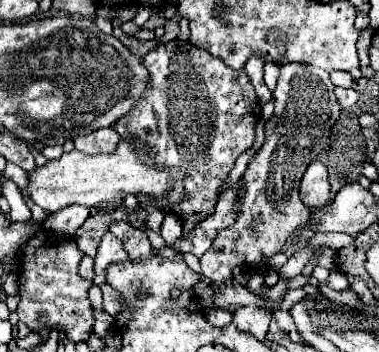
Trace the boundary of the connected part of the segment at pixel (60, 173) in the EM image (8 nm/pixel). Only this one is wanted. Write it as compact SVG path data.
M120 139L112 153L88 155L74 149L70 153L64 153L58 161L48 161L44 167L36 167L34 171L30 171L30 185L26 193L32 197L36 205L40 205L48 213L54 213L74 203L84 205L88 209L98 207L102 203L120 207L128 195L140 197L140 193L146 195L148 201L140 201L138 207L154 207L158 211L166 209L168 213L172 213L174 207L184 201L182 181L186 173L182 169L166 169L158 165L140 163L138 153L140 149L134 145L132 139Z

